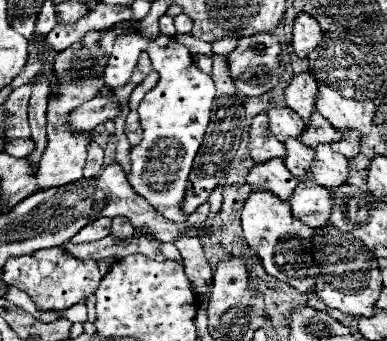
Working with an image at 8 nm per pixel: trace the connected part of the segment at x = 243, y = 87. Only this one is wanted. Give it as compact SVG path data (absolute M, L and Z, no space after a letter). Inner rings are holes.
M254 34L238 40L238 48L228 56L228 66L234 84L242 96L260 96L278 86L284 64L282 64L282 44L272 34Z

